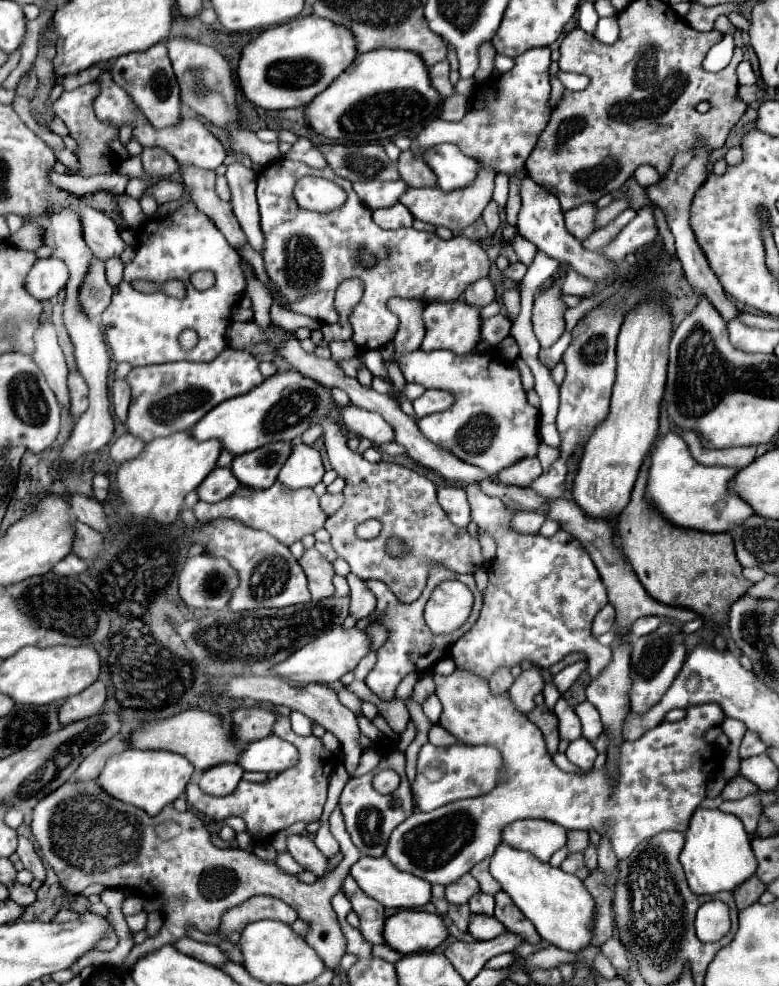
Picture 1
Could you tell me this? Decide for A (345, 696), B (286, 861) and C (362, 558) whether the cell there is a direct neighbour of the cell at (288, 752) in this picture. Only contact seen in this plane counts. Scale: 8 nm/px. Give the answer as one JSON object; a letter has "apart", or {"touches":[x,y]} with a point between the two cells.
{"A":"apart","B":"apart","C":"apart"}

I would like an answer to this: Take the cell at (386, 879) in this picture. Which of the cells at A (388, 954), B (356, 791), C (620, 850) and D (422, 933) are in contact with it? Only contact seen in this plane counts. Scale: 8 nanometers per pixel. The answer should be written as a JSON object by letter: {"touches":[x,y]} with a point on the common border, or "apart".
{"A":"apart","B":{"touches":[372,856]},"C":{"touches":[406,871]},"D":{"touches":[410,908]}}

